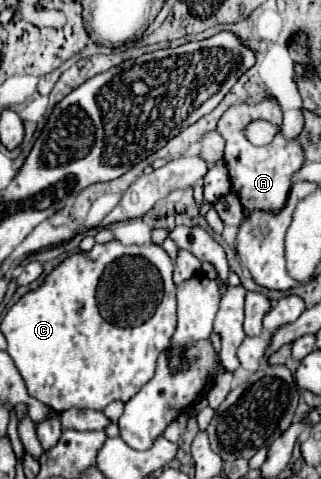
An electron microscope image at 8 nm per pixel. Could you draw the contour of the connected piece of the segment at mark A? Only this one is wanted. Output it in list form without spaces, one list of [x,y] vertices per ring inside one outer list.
[[[267,96],[257,104],[233,104],[217,122],[217,132],[225,138],[225,164],[229,170],[231,188],[239,196],[243,208],[249,212],[257,208],[265,212],[281,212],[287,202],[293,178],[305,162],[305,152],[297,141],[283,138],[281,132],[275,134],[271,144],[263,148],[253,146],[245,138],[245,128],[253,120],[267,120],[273,126],[281,128],[283,118],[281,118],[281,108],[277,100],[273,96]]]

